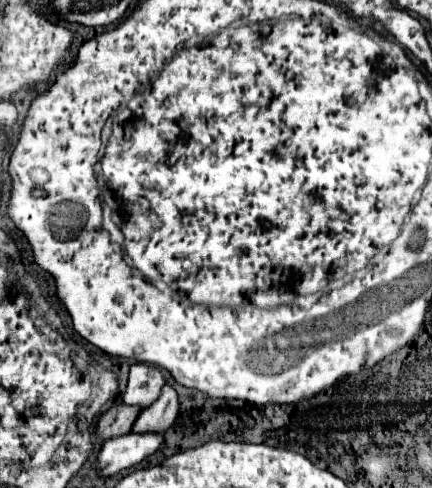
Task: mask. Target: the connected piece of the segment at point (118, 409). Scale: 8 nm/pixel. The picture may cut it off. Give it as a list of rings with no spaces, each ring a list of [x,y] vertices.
[[[116,404],[112,408],[108,408],[102,418],[98,420],[98,426],[94,430],[98,440],[110,440],[114,436],[122,436],[126,432],[130,432],[136,416],[140,414],[140,410],[136,406],[124,406],[124,404]]]

